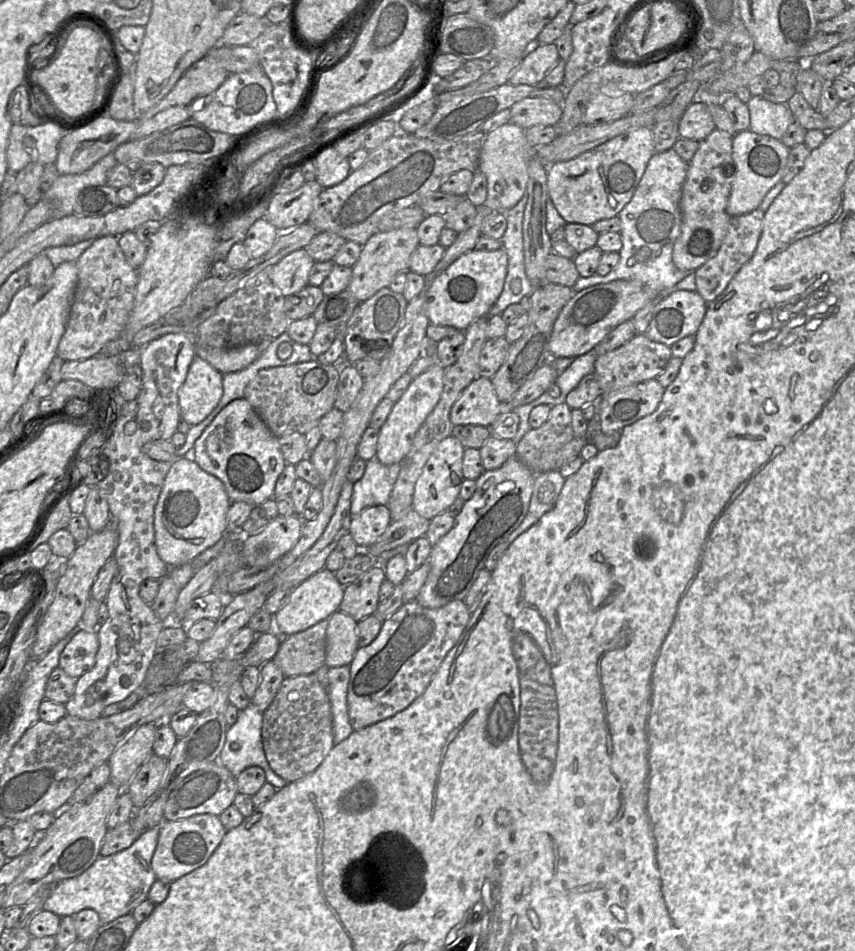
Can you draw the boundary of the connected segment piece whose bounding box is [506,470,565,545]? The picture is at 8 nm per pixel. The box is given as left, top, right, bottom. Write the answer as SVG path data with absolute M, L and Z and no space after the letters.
M559 470L535 474L528 512L519 526L507 537L509 545L554 507L564 482L565 478Z

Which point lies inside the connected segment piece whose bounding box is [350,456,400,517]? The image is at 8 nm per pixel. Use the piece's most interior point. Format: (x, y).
(374, 488)

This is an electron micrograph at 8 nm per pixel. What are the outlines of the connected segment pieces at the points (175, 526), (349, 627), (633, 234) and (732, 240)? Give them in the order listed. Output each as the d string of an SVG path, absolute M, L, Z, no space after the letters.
M185 457L175 461L154 509L155 544L161 560L169 567L178 567L215 545L227 533L226 516L231 502L217 477Z
M340 610L334 612L326 629L325 665L349 665L358 648L357 621Z
M673 148L651 157L631 200L618 214L622 239L618 264L605 276L597 273L589 277L580 276L572 287L574 292L615 280L629 280L639 281L657 294L664 295L691 273L678 269L673 263L674 244L681 232L680 202L688 167L689 163Z
M760 208L730 218L726 235L715 256L695 271L696 291L706 301L713 302L727 288L736 273L753 257L763 230L765 212Z

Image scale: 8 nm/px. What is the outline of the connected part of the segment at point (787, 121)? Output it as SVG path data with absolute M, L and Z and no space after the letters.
M755 95L748 102L750 127L754 133L771 136L781 140L788 127L794 122L787 103L773 103L764 97Z

